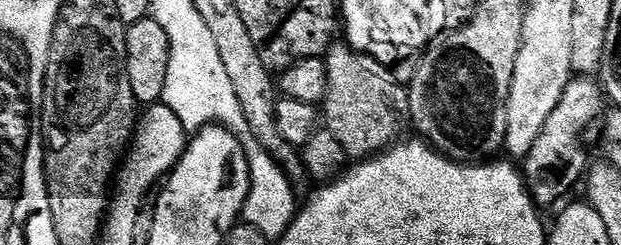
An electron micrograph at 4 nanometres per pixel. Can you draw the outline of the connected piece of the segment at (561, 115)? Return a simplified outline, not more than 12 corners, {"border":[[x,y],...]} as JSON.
{"border":[[571,76],[524,158],[534,204],[565,202],[587,176],[586,129],[604,90]]}

